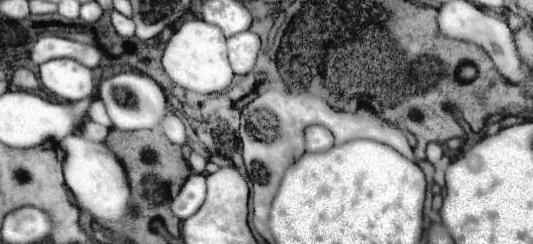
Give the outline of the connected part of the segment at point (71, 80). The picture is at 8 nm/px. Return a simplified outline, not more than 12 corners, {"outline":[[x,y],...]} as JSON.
{"outline":[[72,59],[38,67],[46,91],[62,101],[96,95],[92,69]]}

